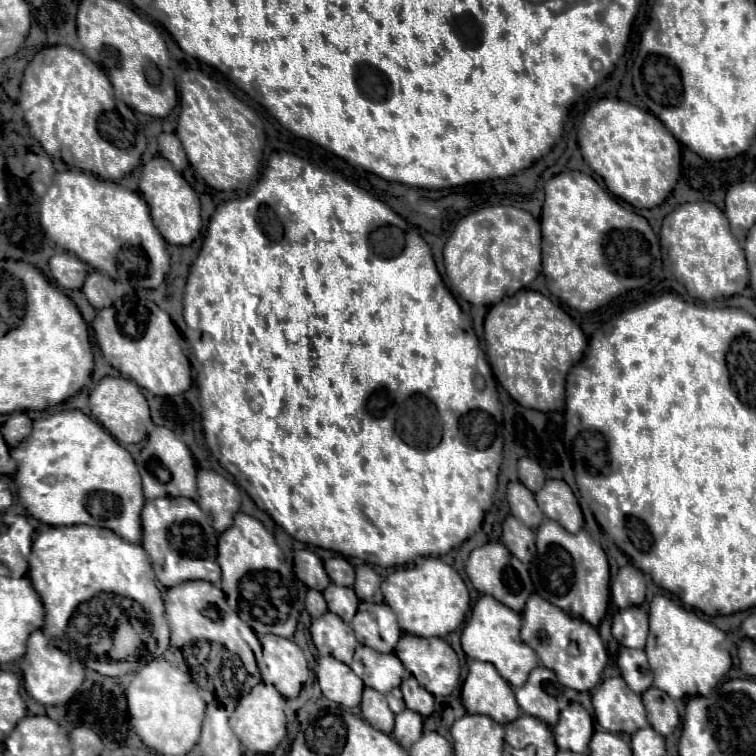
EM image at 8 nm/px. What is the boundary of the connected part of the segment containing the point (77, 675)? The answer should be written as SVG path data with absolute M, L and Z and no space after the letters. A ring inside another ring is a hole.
M41 631L31 633L31 637L27 639L27 653L21 659L21 671L23 671L25 691L41 705L63 705L63 703L67 703L85 679L85 667L79 661L73 663L67 653L53 647Z

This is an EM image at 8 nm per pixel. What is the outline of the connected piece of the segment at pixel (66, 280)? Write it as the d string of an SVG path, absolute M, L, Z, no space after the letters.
M59 253L49 259L49 269L53 279L63 289L81 289L87 277L87 265L71 253Z

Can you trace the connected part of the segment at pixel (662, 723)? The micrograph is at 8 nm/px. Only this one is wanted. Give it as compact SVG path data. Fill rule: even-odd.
M657 687L647 689L641 697L643 705L647 707L649 725L661 735L671 735L673 729L679 725L679 713L673 699L665 691L659 691Z

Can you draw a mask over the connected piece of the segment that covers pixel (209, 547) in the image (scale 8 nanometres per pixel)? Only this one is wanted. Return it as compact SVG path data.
M169 497L149 501L143 507L141 523L143 523L141 545L153 561L155 577L165 587L175 587L189 579L203 579L211 583L219 581L221 571L215 561L217 535L215 535L215 529L207 523L207 515L199 509L195 501L183 499L183 497L179 497L177 501L171 501Z

